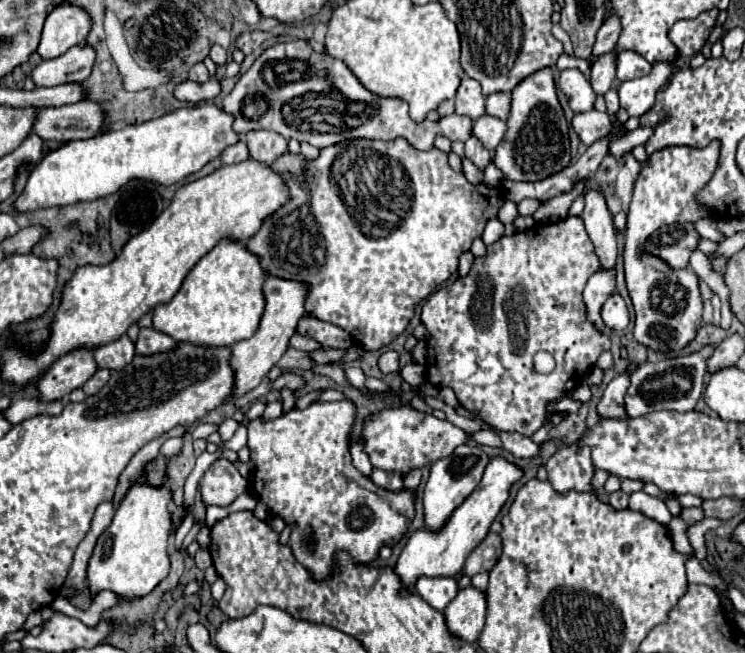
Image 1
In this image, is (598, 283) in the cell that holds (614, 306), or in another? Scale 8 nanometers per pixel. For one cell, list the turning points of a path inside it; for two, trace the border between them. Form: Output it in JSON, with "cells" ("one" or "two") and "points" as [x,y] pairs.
{"cells":"two","points":[[607,330],[601,319],[601,307],[609,298],[609,295],[615,292]]}

